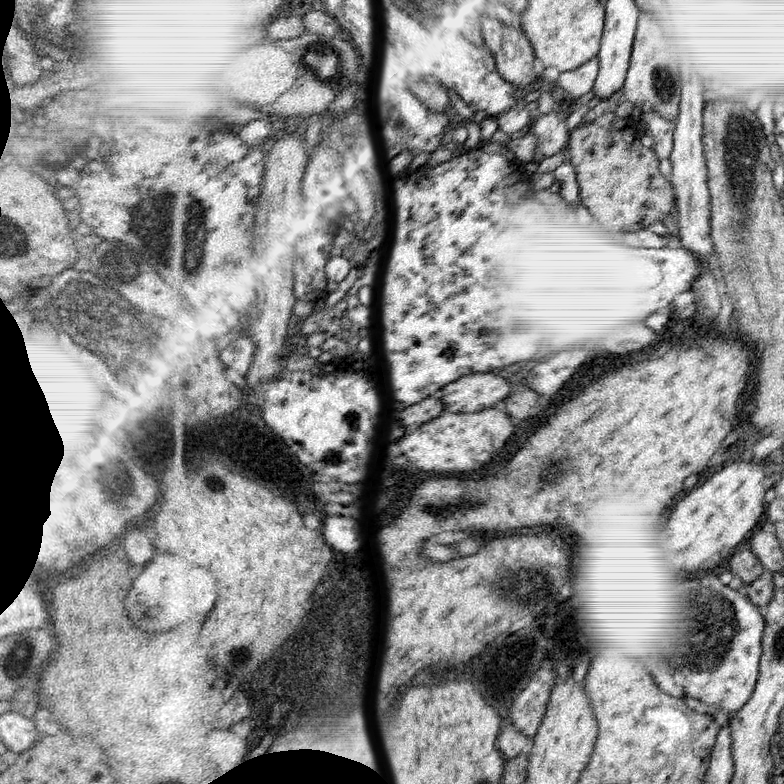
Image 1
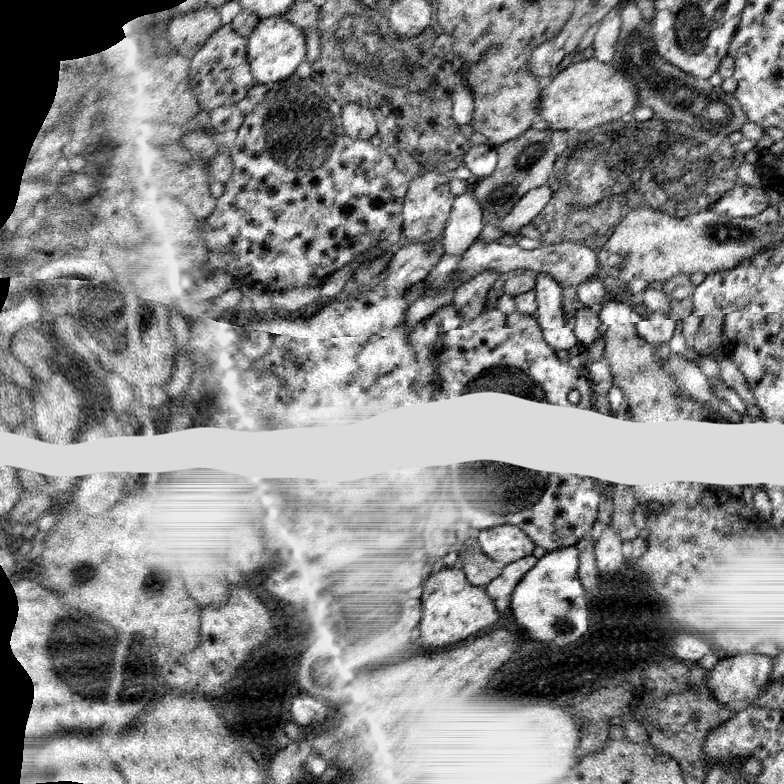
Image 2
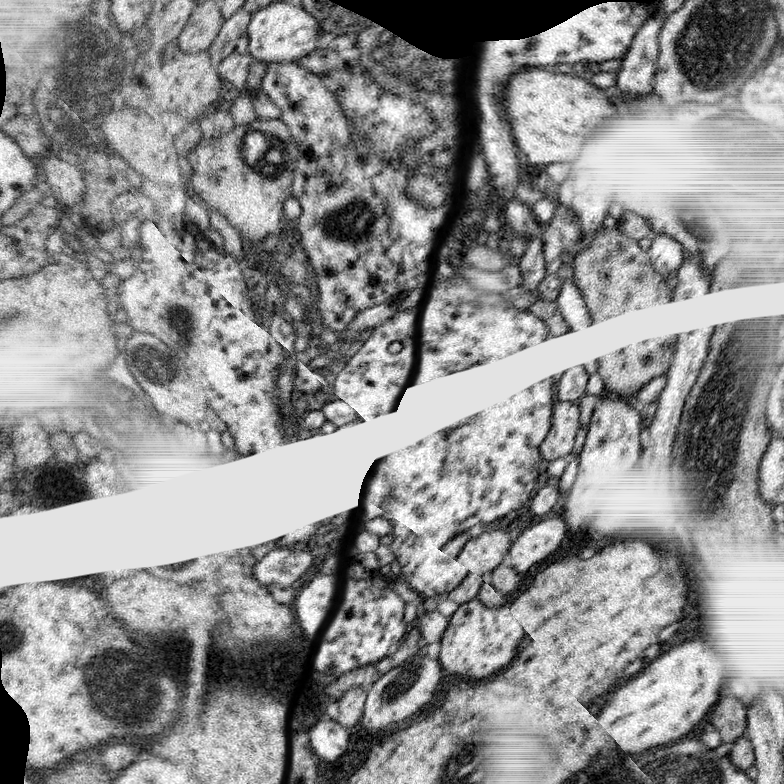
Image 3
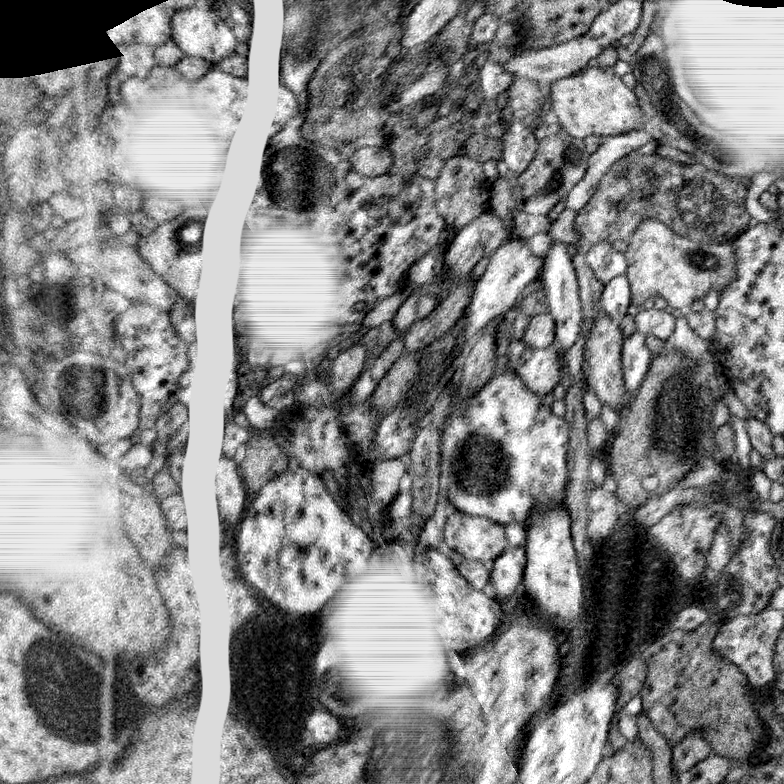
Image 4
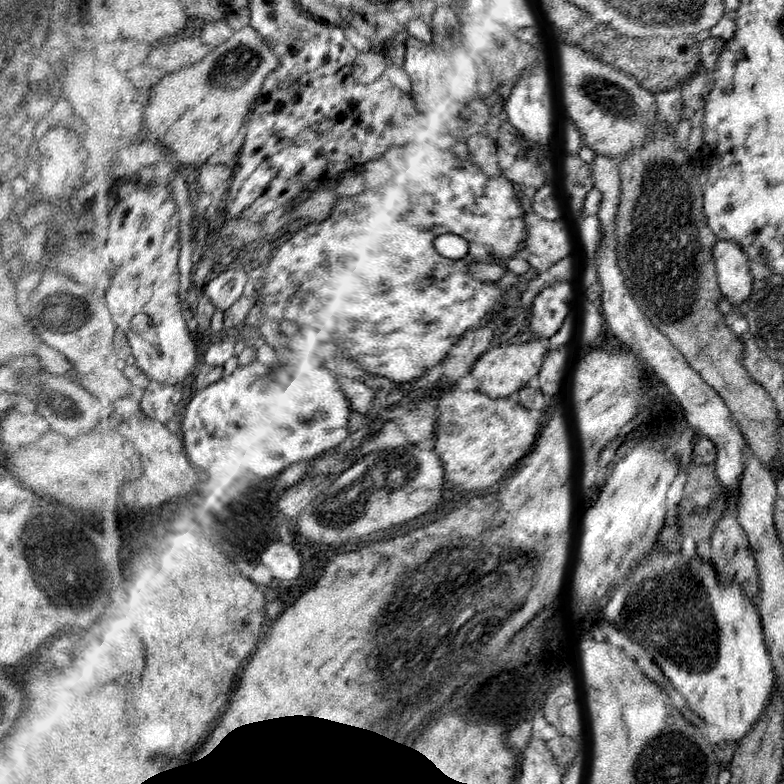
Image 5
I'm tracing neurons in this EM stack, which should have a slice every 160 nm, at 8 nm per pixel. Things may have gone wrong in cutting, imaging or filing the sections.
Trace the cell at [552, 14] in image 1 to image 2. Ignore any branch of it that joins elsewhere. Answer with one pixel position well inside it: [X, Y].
[583, 96]

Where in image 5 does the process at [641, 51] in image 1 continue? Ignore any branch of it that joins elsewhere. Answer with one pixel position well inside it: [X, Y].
[615, 114]

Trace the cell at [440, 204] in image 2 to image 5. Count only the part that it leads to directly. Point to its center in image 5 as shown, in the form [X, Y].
[428, 69]

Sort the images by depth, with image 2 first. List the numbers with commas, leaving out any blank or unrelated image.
2, 4, 5, 3, 1

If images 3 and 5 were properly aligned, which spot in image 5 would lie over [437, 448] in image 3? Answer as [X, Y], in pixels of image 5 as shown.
[423, 258]

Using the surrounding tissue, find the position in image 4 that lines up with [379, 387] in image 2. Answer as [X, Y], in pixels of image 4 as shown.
[360, 412]

